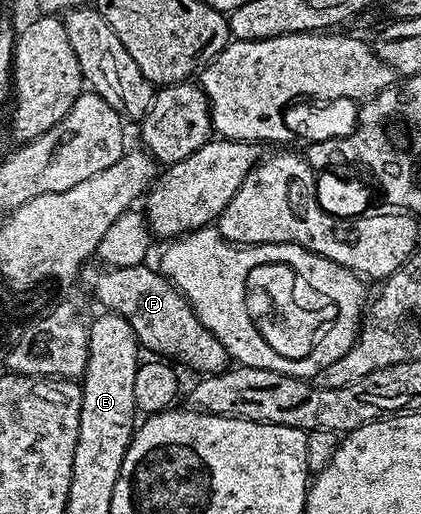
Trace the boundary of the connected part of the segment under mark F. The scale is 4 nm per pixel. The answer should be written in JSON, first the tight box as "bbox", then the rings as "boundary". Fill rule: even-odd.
{"bbox":[79,263,229,375],"boundary":[[[87,263],[82,266],[79,281],[93,290],[94,297],[102,304],[101,307],[104,310],[117,313],[131,323],[138,344],[144,350],[147,348],[155,352],[152,354],[163,357],[175,357],[199,371],[198,374],[201,375],[219,373],[224,370],[228,366],[229,356],[222,347],[221,341],[213,333],[207,331],[182,294],[156,268],[151,269],[147,266],[148,264],[142,263],[128,265],[125,268],[112,266],[102,270],[98,264]]]}

